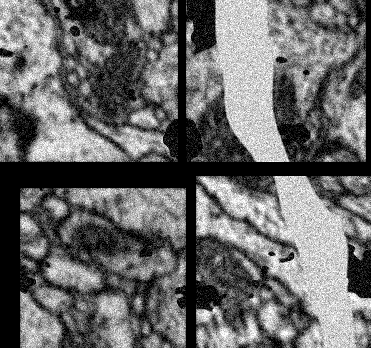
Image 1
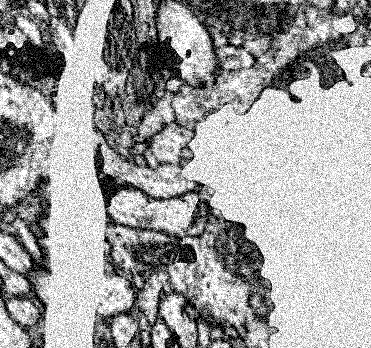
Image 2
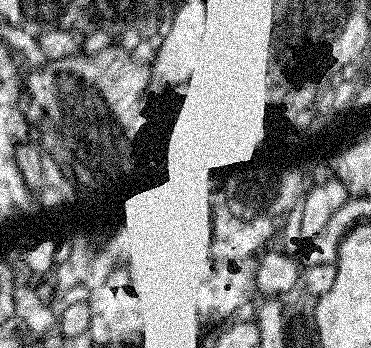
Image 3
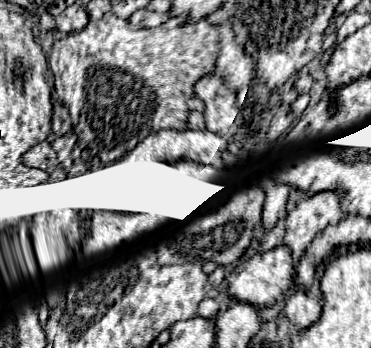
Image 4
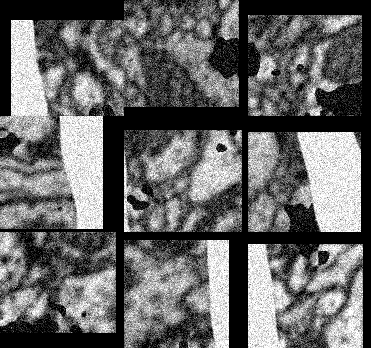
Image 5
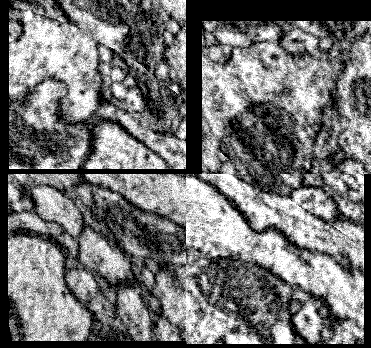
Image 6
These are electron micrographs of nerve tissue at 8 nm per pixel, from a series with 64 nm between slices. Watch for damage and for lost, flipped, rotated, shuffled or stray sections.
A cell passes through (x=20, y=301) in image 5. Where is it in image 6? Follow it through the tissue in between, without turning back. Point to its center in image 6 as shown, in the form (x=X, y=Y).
(x=313, y=200)

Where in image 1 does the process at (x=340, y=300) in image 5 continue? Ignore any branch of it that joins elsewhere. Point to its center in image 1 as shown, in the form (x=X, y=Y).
(x=52, y=298)

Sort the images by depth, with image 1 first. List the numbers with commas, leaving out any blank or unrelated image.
1, 6, 4, 2, 3, 5

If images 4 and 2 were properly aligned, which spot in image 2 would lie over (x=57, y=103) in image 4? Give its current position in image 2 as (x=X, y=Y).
(x=370, y=68)

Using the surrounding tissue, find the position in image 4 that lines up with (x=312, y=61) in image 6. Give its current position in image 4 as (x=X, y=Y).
(x=66, y=39)

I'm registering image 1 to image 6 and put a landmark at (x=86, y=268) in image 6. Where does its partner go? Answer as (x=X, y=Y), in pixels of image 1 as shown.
(x=56, y=286)

